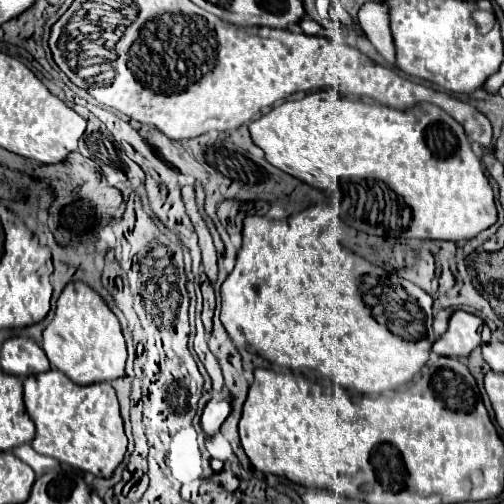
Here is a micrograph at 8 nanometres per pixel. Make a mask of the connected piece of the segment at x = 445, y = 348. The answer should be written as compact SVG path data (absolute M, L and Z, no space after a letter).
M455 311L449 321L449 331L433 343L433 351L441 357L463 357L475 347L489 341L489 327L475 315L465 311Z

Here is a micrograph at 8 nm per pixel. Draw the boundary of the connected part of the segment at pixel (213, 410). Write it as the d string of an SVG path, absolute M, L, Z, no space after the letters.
M229 399L221 401L221 403L209 401L203 415L201 415L201 427L203 427L205 437L213 437L215 433L219 433L219 427L227 419L229 413L231 413L231 401Z

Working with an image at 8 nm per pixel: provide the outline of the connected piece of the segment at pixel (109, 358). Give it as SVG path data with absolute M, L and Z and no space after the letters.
M71 281L57 299L55 317L43 331L43 351L59 371L81 385L113 381L125 375L127 347L121 325L101 295L81 281Z

